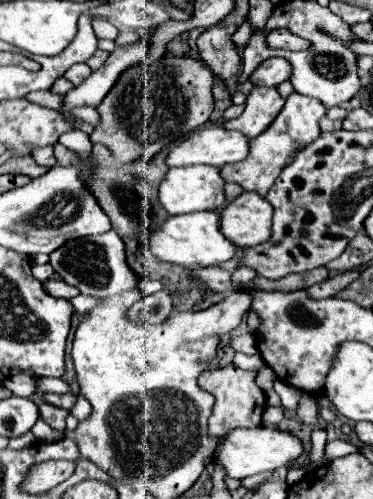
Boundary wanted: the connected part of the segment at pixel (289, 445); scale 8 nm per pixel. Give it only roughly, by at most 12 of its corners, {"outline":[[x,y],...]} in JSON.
{"outline":[[236,429],[220,439],[214,461],[226,477],[288,465],[302,443],[292,433]]}

